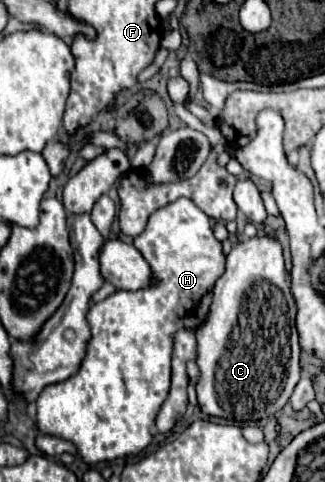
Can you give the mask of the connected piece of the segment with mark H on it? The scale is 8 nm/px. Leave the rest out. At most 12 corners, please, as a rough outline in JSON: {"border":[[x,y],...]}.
{"border":[[189,199],[135,247],[157,287],[87,313],[77,375],[37,429],[89,465],[139,453],[169,393],[173,333],[225,271]]}

